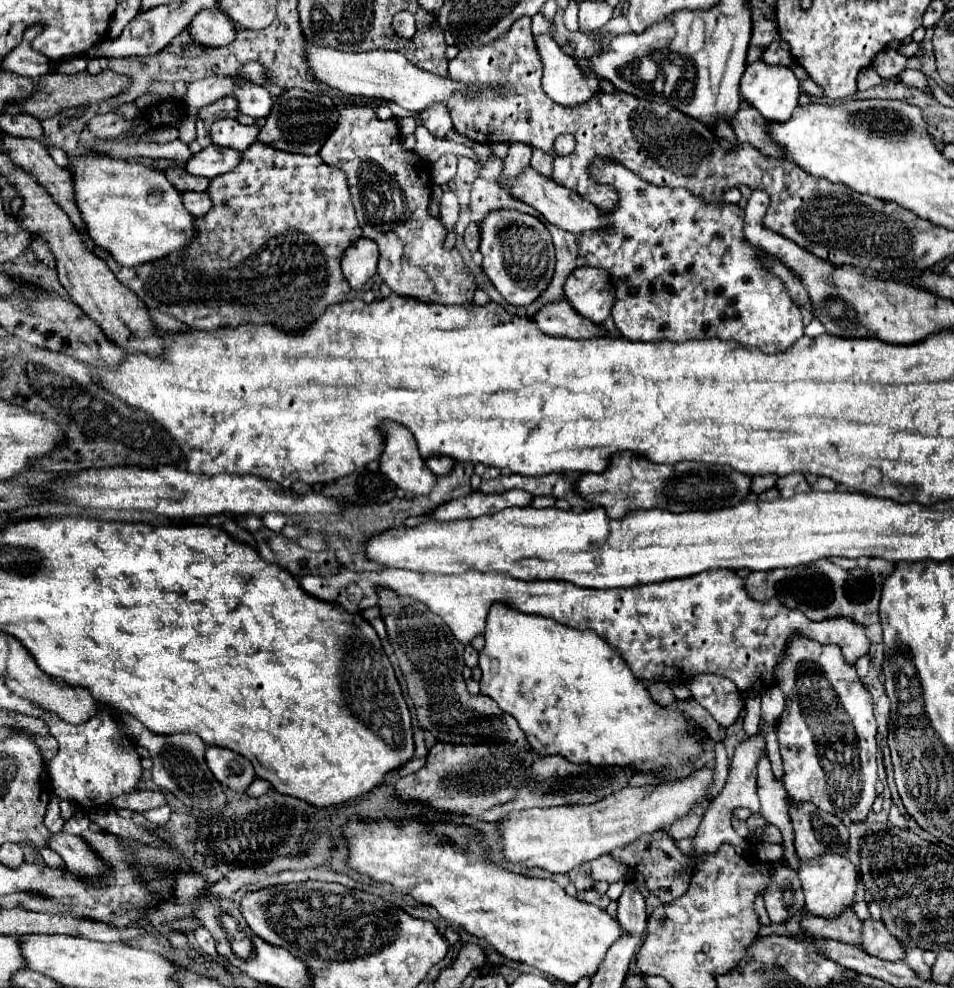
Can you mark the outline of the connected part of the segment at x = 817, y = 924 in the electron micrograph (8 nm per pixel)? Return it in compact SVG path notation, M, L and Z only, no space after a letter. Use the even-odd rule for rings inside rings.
M845 907L835 917L821 917L821 915L803 911L803 917L799 923L807 935L817 935L817 937L827 937L827 939L837 939L849 945L859 945L861 921L853 913L851 907Z

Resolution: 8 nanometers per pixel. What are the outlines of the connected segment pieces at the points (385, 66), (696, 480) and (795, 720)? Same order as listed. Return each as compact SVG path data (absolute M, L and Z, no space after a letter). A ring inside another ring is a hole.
M305 43L307 61L313 75L329 87L335 87L349 95L359 97L379 97L395 101L403 109L417 113L433 103L447 103L455 91L465 91L465 85L453 79L441 79L429 71L421 71L397 51L367 51L367 53L345 53L333 51L331 47L317 47L315 43Z
M617 453L609 459L609 467L603 473L581 475L575 481L575 491L585 501L597 503L599 507L603 507L609 519L619 519L621 515L627 515L633 509L665 509L671 513L683 513L683 511L713 511L713 509L733 507L749 495L749 485L751 485L749 475L741 475L731 467L717 467L717 465L705 465L705 463L681 463L681 465L669 467L669 465L649 463L647 459L637 459L629 453Z
M791 635L783 659L775 667L775 685L785 693L785 711L779 719L777 737L783 759L783 777L791 801L811 801L821 811L829 811L843 821L865 821L873 801L877 783L877 725L873 717L871 693L861 683L855 665L847 663L841 647L821 645L805 635Z

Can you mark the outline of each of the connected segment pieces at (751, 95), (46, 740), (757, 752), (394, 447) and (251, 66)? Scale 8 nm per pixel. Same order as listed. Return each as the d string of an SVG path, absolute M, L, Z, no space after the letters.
M755 61L747 65L741 77L741 95L745 95L745 99L749 99L749 103L753 103L753 107L757 107L757 111L761 111L767 121L787 121L799 103L799 93L799 79L785 65L769 65L765 61Z
M33 735L33 743L39 747L41 757L45 767L49 765L49 761L57 755L57 741L53 737L41 737L41 735Z
M761 733L749 735L743 739L743 743L735 749L733 759L731 759L731 767L729 767L729 777L725 787L721 789L721 793L709 803L707 813L699 825L699 831L695 835L695 861L705 855L705 853L713 853L717 851L717 847L721 843L731 843L739 855L749 855L751 845L739 837L733 827L731 827L731 817L733 817L733 809L739 807L748 808L753 814L759 814L760 802L757 797L757 761L763 757L765 753L765 739Z
M383 423L381 431L387 439L385 451L379 459L383 475L387 475L405 493L429 495L437 477L421 459L413 435L399 423Z
M247 63L247 65L243 67L243 71L241 71L237 77L245 79L245 81L259 83L259 85L265 85L265 81L267 81L267 77L265 77L265 71L263 71L263 67L261 67L259 63Z

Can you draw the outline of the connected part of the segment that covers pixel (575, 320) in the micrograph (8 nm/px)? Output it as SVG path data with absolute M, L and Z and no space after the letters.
M565 299L543 305L533 315L533 321L547 335L559 335L559 337L571 337L571 339L605 335L601 325L589 323L589 319L581 319L581 315L577 315L577 311L573 311L573 307L565 303Z

